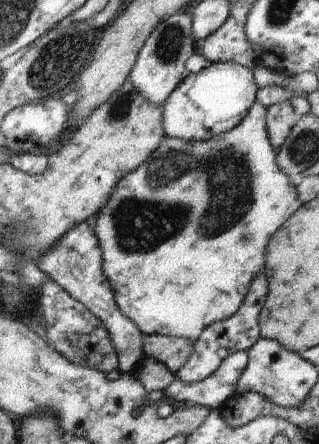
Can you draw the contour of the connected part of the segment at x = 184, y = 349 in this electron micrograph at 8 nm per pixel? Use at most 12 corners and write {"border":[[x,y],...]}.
{"border":[[145,335],[144,359],[175,375],[192,356],[194,340]]}

